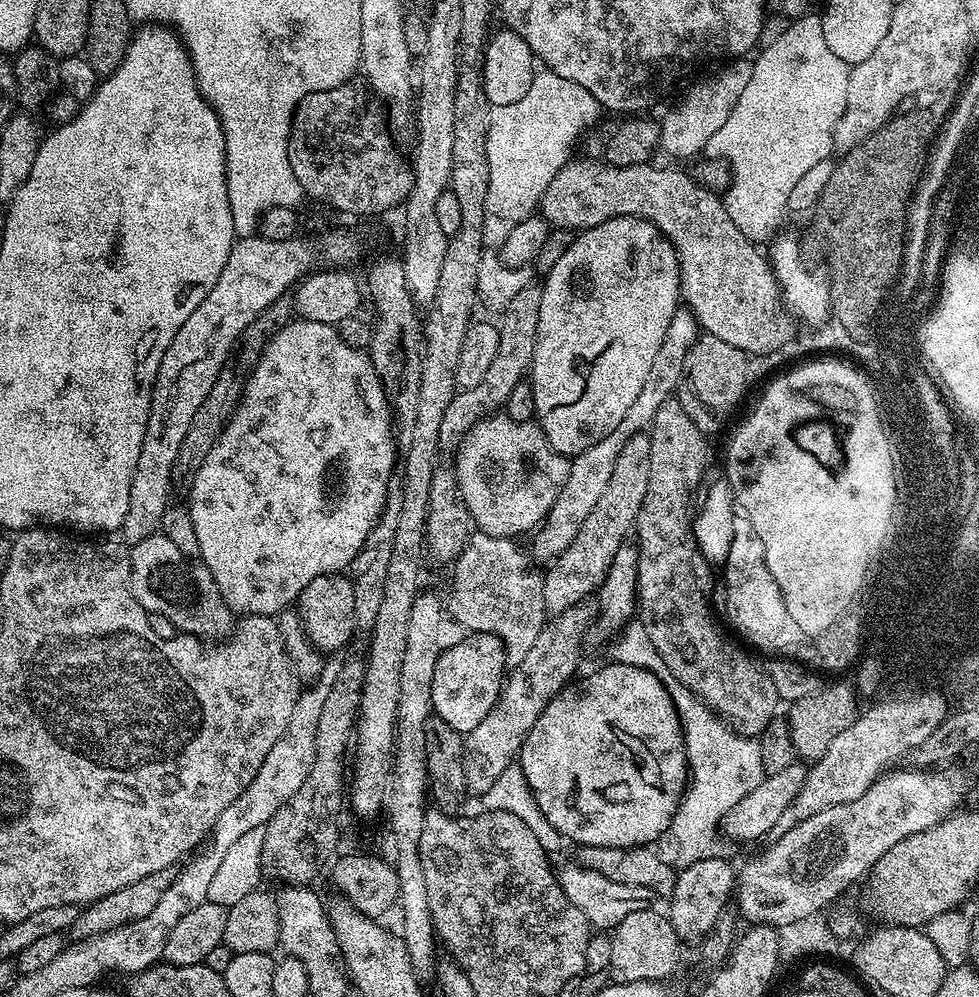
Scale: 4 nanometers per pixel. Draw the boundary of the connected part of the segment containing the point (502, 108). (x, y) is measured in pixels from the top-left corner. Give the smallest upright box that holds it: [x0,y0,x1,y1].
[484,70,602,222]

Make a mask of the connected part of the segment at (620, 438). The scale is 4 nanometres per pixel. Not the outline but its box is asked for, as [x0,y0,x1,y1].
[530,308,700,564]

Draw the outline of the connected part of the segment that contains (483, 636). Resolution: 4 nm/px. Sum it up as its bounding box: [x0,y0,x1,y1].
[430,632,510,734]

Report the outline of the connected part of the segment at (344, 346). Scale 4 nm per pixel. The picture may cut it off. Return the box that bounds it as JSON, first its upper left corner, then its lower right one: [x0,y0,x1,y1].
[190,318,398,617]

